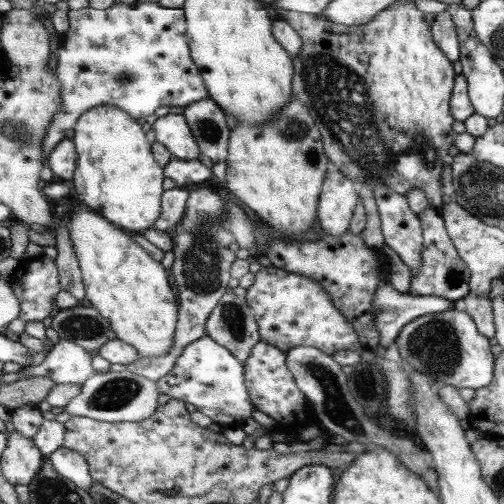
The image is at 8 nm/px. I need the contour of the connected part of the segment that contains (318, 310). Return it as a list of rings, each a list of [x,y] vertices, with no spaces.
[[[262,267],[255,273],[255,282],[247,290],[245,299],[253,310],[260,341],[288,353],[292,348],[310,346],[333,357],[338,351],[361,352],[364,347],[354,325],[332,303],[330,293],[312,278],[287,272],[277,267]]]

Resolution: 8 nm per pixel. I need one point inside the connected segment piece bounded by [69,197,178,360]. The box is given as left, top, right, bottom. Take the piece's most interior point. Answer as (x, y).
(130, 287)

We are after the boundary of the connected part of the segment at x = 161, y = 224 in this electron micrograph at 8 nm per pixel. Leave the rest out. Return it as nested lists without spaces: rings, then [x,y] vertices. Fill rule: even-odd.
[[[174,187],[164,191],[162,200],[162,215],[159,220],[151,227],[153,230],[166,231],[176,227],[183,219],[187,210],[187,200],[190,198],[190,192],[182,187]]]

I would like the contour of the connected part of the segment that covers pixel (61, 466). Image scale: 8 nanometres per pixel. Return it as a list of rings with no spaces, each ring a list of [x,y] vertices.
[[[66,446],[54,452],[50,457],[56,470],[66,476],[66,478],[75,482],[79,488],[90,491],[96,481],[92,476],[91,464],[84,454],[80,451],[72,450]]]

